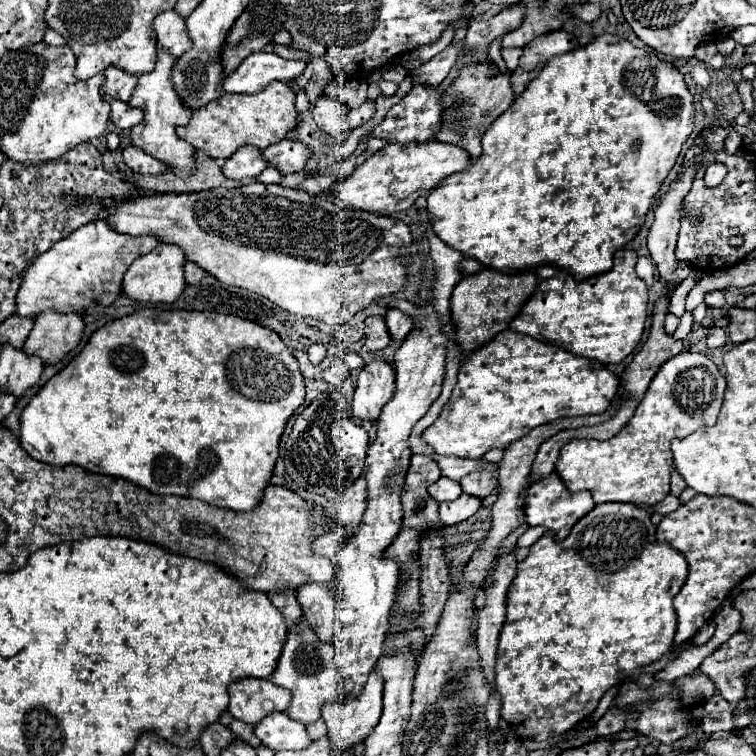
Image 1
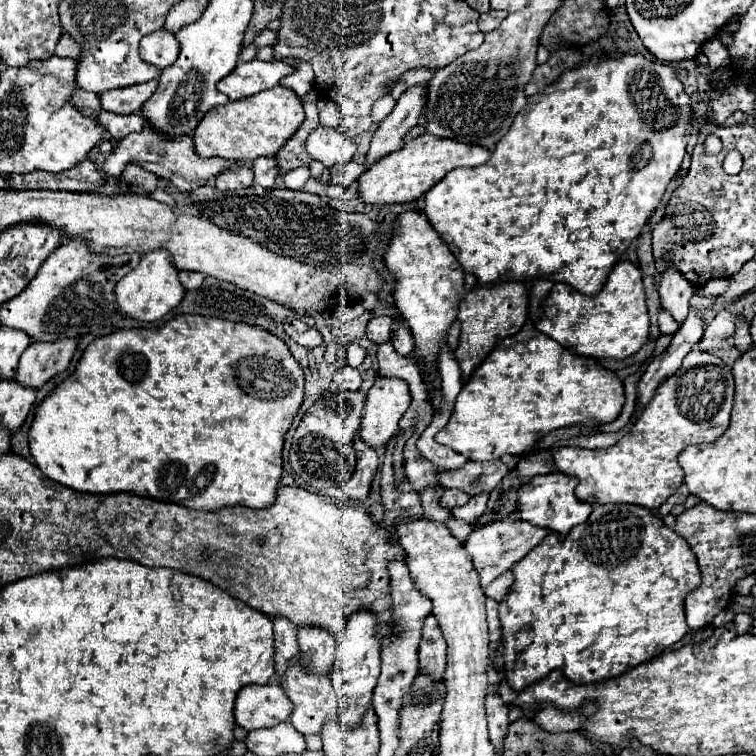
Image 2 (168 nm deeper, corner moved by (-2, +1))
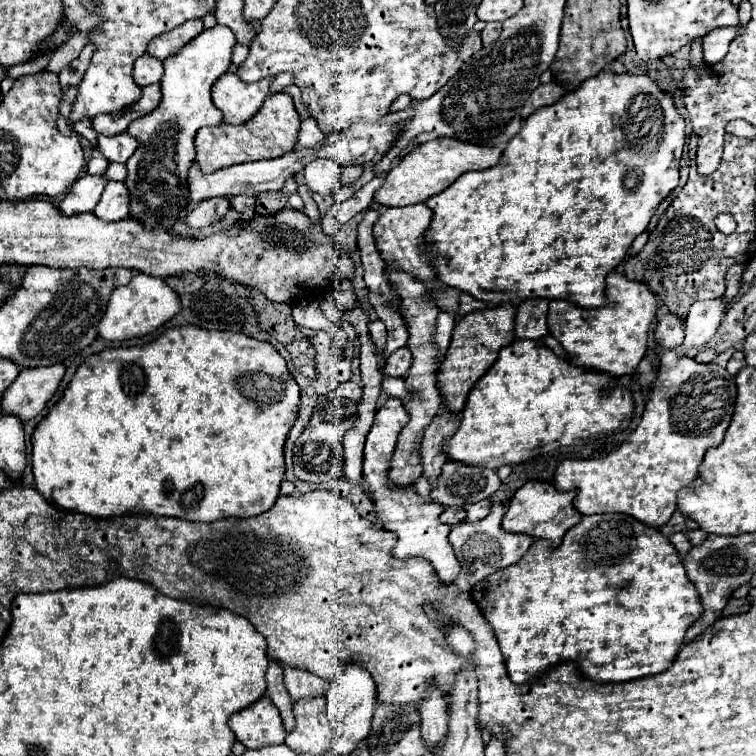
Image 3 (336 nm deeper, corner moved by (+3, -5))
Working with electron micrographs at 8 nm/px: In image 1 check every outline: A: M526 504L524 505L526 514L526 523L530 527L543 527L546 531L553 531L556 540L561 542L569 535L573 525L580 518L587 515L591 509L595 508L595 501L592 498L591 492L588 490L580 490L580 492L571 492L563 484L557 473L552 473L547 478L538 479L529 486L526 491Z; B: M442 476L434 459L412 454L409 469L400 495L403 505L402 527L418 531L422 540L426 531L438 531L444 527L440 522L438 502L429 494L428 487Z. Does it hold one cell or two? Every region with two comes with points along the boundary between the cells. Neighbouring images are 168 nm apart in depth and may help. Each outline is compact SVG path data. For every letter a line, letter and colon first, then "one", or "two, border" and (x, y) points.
A: one
B: one

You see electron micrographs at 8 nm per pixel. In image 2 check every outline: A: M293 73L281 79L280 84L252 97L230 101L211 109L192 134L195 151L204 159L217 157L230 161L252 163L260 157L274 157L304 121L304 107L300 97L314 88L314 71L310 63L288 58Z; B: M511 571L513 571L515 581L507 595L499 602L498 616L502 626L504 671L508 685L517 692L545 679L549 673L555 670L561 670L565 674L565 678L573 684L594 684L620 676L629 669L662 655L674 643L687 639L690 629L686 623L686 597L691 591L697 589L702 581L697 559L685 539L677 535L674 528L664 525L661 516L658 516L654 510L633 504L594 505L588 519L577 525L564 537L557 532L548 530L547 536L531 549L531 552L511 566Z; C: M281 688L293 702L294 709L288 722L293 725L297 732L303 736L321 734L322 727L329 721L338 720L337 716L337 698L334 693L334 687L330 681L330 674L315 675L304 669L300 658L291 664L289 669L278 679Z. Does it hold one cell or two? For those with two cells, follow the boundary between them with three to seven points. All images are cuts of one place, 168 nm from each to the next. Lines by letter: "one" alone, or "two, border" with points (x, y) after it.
A: two, border (279, 84), (290, 88), (299, 98)
B: one
C: one

